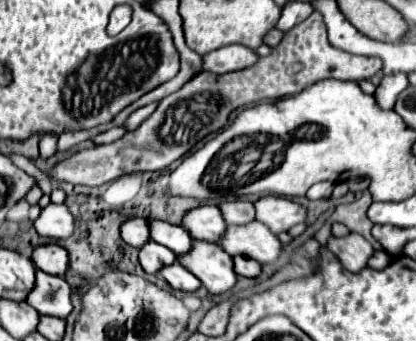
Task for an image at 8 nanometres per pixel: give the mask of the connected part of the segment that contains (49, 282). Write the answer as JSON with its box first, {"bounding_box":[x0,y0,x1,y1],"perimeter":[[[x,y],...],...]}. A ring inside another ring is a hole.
{"bounding_box":[26,271,72,319],"perimeter":[[[36,271],[36,287],[26,299],[40,315],[66,319],[72,313],[72,289],[62,277]]]}

